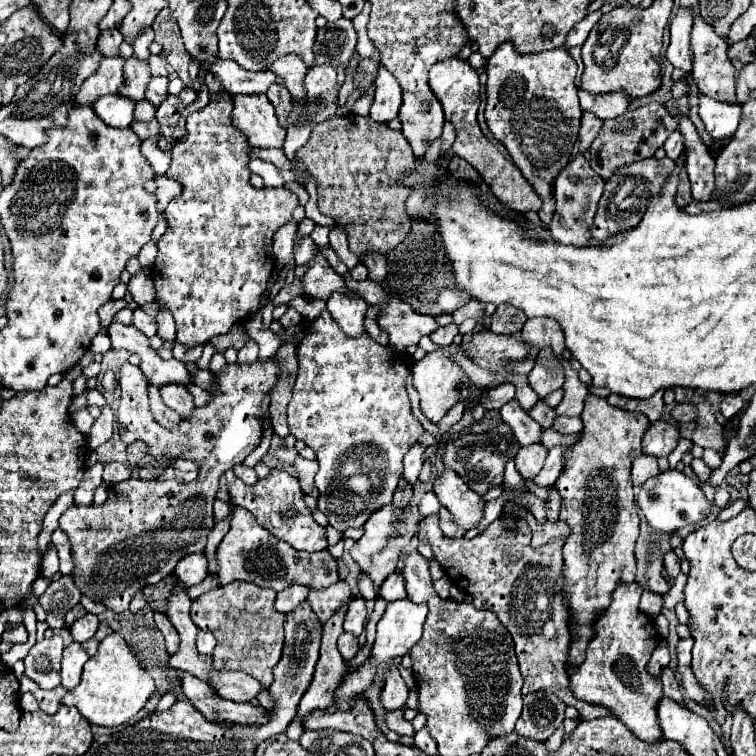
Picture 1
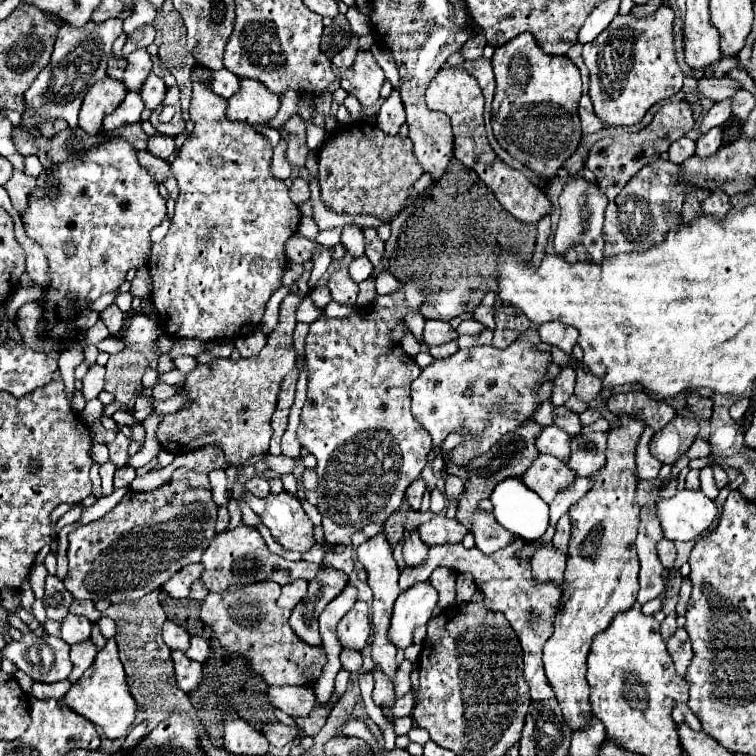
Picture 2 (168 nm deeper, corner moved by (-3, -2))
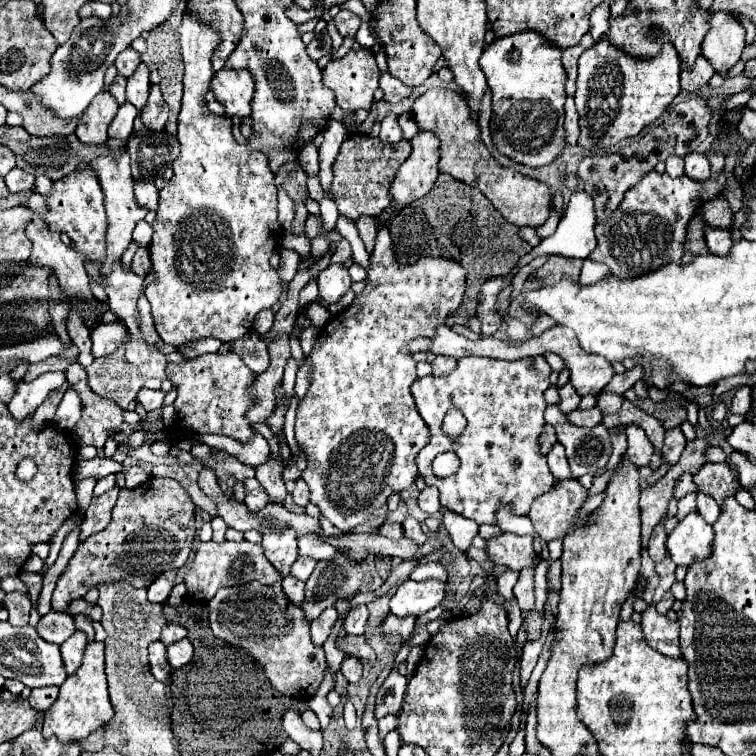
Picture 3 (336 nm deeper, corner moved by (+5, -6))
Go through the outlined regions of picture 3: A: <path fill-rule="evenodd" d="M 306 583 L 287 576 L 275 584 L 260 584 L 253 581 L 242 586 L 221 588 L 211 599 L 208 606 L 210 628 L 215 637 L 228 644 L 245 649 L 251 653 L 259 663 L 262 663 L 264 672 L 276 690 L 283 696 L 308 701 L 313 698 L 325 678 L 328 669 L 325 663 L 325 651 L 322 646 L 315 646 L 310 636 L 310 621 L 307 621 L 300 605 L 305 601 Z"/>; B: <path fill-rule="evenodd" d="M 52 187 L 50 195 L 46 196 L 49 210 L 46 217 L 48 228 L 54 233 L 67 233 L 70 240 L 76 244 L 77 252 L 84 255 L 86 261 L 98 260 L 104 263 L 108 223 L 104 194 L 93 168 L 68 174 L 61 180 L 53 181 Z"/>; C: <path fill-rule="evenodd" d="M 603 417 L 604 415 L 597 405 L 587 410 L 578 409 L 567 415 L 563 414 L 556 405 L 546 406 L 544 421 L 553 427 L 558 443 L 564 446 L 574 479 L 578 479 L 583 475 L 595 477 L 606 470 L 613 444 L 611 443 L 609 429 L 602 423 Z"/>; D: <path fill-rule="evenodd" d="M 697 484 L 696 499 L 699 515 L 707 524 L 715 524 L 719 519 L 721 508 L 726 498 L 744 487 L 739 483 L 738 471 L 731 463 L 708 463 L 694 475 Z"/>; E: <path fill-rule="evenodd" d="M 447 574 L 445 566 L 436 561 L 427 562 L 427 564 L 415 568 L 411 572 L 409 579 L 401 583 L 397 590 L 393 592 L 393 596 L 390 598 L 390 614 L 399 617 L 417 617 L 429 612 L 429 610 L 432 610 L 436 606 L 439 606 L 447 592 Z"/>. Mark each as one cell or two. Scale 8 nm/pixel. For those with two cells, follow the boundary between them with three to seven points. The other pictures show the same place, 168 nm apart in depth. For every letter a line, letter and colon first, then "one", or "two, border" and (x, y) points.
A: two, border (282, 581), (281, 587), (286, 597), (293, 604), (299, 606)
B: one
C: two, border (566, 415), (574, 425), (591, 427), (602, 423)
D: two, border (697, 489), (708, 495), (720, 508)
E: two, border (409, 579), (420, 580), (426, 577), (434, 577), (446, 581)

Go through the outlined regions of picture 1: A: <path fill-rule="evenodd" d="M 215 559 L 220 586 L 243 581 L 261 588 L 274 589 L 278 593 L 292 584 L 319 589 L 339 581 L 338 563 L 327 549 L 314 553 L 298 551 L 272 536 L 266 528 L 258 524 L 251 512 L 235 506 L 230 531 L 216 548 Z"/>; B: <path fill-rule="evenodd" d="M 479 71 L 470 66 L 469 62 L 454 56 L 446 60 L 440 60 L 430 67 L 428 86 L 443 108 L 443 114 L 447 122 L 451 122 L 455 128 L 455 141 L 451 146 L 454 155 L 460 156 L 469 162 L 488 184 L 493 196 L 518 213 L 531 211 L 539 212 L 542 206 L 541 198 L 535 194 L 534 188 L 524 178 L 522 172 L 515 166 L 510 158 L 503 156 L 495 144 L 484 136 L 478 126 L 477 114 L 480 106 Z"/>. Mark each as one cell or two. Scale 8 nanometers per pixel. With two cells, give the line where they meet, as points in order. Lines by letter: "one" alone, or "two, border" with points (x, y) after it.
A: one
B: one

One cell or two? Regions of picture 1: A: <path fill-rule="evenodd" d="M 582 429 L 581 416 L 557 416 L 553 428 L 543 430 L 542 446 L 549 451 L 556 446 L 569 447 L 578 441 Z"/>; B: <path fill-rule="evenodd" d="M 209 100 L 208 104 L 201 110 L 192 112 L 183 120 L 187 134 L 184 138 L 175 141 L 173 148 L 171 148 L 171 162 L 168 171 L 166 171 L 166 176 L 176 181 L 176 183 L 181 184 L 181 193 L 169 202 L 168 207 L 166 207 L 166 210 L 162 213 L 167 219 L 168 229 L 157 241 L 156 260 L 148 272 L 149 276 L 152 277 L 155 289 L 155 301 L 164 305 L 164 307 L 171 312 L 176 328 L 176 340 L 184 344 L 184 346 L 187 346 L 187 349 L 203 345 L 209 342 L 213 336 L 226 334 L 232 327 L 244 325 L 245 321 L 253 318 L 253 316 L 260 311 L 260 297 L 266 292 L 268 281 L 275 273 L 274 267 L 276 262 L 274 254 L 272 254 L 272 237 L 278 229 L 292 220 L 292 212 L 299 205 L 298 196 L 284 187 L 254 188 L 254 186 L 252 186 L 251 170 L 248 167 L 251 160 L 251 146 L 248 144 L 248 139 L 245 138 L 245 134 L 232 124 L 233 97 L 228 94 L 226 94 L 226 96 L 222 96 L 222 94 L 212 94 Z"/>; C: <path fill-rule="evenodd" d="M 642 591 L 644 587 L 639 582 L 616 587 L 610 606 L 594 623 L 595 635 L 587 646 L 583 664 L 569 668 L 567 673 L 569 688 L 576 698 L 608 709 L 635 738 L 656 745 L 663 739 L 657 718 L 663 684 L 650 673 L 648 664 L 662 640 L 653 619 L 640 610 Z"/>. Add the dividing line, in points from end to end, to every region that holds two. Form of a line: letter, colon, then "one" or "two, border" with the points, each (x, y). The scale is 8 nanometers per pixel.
A: two, border (552, 428), (562, 433), (577, 432), (579, 434)
B: one
C: one

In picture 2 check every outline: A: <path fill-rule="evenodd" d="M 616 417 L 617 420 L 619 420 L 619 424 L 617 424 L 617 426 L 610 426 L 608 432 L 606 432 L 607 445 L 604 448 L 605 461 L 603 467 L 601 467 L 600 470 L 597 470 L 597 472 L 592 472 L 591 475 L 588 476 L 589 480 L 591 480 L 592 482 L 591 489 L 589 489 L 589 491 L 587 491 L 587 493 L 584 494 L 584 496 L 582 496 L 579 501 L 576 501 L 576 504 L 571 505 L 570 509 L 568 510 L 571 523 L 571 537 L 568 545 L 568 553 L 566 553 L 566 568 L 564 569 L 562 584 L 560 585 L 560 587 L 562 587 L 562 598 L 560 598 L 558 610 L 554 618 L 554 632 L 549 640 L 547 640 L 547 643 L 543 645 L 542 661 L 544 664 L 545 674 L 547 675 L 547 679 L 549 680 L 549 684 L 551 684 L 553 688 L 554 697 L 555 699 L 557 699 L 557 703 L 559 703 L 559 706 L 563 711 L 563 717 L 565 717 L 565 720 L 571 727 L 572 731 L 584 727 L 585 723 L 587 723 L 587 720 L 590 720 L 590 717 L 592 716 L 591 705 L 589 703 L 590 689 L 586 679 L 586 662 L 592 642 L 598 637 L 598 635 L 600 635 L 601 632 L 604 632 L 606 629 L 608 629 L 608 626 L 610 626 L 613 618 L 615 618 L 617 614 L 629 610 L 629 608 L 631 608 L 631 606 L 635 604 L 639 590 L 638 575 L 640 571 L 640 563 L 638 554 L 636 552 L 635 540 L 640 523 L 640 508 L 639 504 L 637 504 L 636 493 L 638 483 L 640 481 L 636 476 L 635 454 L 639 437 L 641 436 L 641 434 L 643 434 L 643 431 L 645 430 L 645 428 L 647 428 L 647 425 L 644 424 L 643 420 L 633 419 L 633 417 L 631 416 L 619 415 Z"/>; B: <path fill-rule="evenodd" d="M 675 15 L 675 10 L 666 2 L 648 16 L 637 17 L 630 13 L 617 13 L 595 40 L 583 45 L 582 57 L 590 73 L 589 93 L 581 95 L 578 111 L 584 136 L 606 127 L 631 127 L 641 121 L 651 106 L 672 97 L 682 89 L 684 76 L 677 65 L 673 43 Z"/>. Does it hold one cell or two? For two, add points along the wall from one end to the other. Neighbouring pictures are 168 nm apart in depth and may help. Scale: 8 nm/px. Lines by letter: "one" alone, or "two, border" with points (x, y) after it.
A: one
B: two, border (589, 93), (593, 111), (606, 126)

